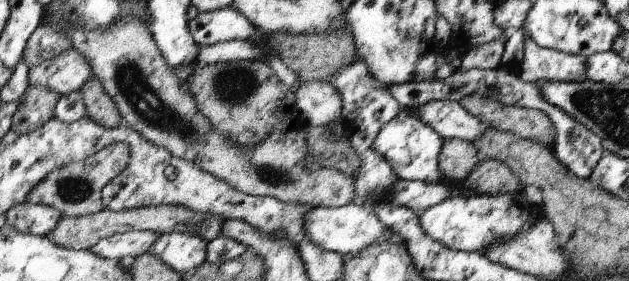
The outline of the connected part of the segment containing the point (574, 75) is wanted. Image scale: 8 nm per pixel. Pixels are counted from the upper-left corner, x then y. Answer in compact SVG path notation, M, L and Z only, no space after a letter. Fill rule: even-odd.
M523 30L523 34L525 35L524 42L524 57L521 60L522 63L522 71L520 78L525 82L535 83L538 81L547 81L547 80L557 80L557 82L576 82L580 78L585 78L585 57L584 56L575 56L574 54L560 54L554 53L552 50L547 49L546 47L540 47L533 39L529 38L527 34L525 34L525 30Z

